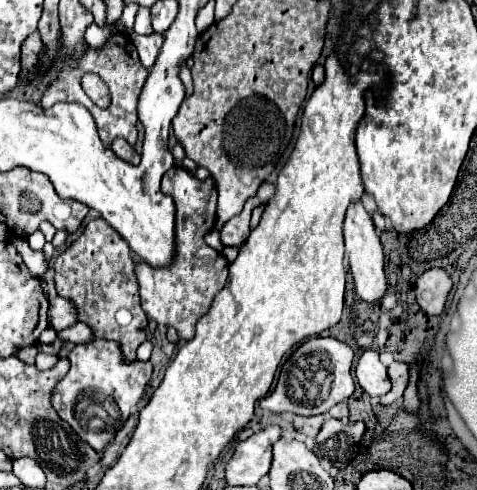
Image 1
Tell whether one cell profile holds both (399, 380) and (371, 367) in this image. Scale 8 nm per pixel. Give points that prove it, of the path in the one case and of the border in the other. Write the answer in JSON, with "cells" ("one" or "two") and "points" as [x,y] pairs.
{"cells":"two","points":[[376,401],[385,396],[387,392],[391,391],[392,384],[391,379],[389,378],[388,368]]}

